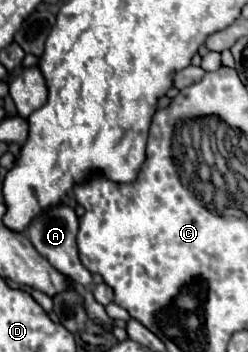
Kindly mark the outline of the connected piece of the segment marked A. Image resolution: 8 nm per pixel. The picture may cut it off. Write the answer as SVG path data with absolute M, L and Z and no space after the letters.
M61 205L61 207L53 207L45 215L37 217L31 223L31 227L27 229L27 237L33 243L33 247L39 251L39 255L45 257L59 273L67 275L69 279L75 279L75 283L79 283L79 285L91 285L93 275L89 273L89 269L83 267L83 263L79 259L77 229L79 229L79 219L77 219L75 211L71 207L67 207L67 205Z

